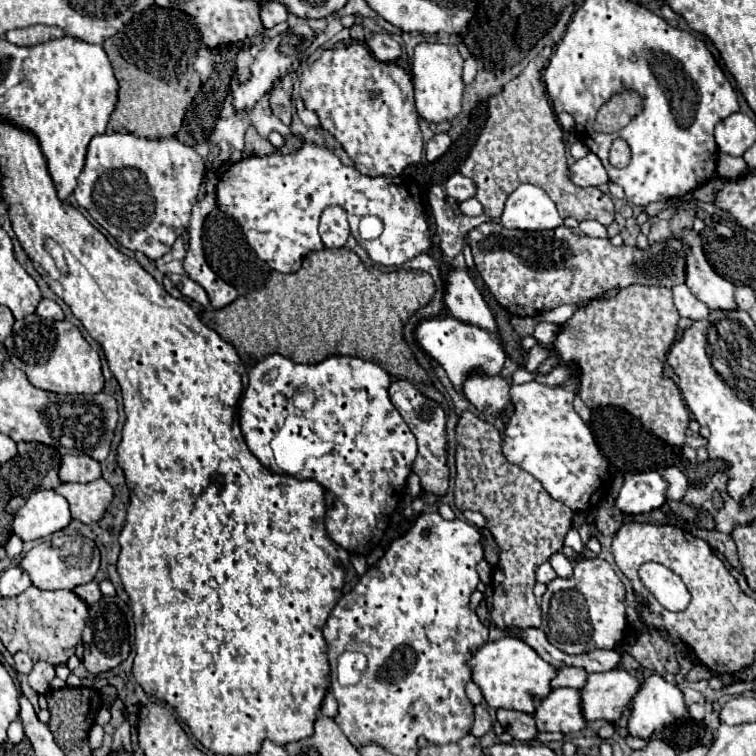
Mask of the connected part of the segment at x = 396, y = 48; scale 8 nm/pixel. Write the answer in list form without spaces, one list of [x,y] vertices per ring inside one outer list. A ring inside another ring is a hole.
[[[373,34],[367,46],[381,62],[395,62],[401,56],[401,46],[389,34]]]

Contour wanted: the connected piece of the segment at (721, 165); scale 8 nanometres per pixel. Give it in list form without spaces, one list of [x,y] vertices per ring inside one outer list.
[[[719,154],[719,158],[717,158],[717,174],[723,180],[743,178],[747,174],[747,170],[749,168],[743,158],[733,158],[733,156],[725,156],[725,154]]]

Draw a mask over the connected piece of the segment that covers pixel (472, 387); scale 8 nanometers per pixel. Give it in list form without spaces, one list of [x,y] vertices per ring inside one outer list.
[[[473,374],[469,376],[469,380],[465,380],[463,394],[479,412],[499,416],[509,404],[509,388],[511,384],[501,376],[483,378],[479,374]]]

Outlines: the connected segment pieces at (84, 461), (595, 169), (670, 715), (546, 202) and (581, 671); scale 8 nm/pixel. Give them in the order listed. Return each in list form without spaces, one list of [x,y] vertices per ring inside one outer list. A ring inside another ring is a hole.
[[[63,456],[59,476],[63,482],[93,482],[101,478],[101,464],[89,456]]]
[[[589,152],[585,158],[575,160],[573,166],[569,166],[569,178],[573,184],[577,186],[599,186],[603,182],[609,182],[607,170],[603,168],[601,160],[597,158],[597,154]]]
[[[653,674],[643,682],[641,690],[633,698],[627,730],[631,736],[647,740],[677,718],[685,716],[685,712],[687,706],[681,690],[663,676]]]
[[[521,184],[509,194],[499,222],[509,230],[553,230],[563,224],[563,218],[539,186]]]
[[[559,668],[555,680],[553,680],[553,688],[561,688],[561,686],[571,686],[571,688],[583,688],[585,680],[587,680],[587,670],[585,668]]]

